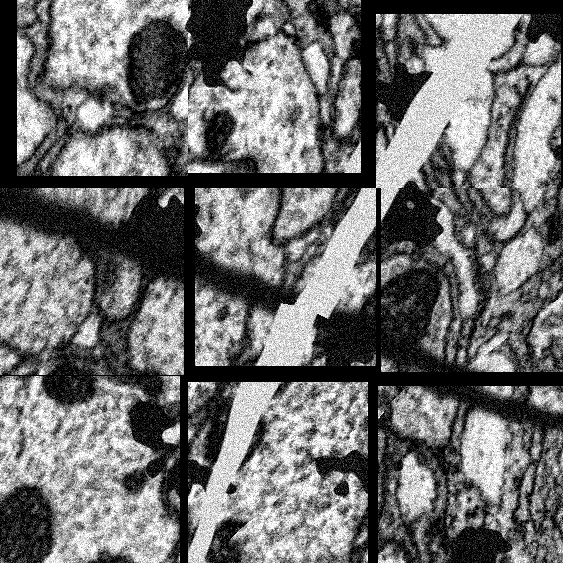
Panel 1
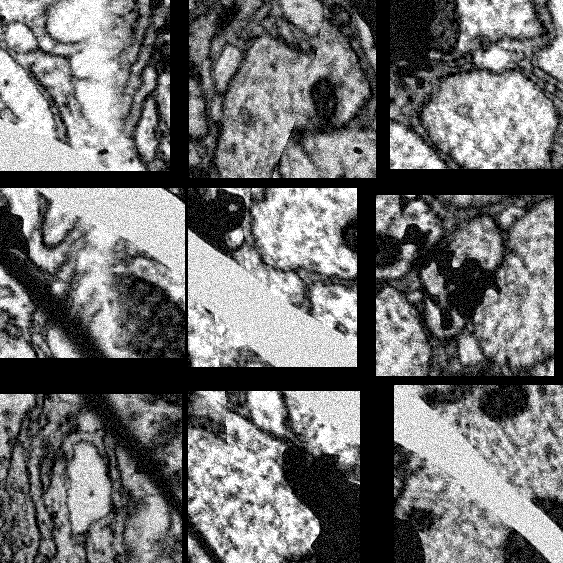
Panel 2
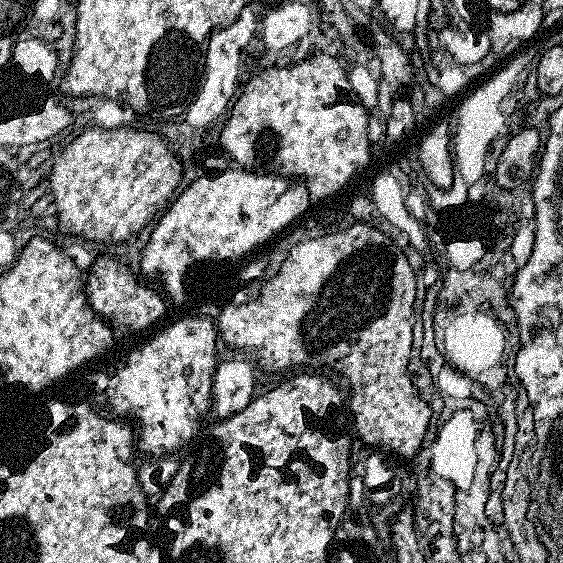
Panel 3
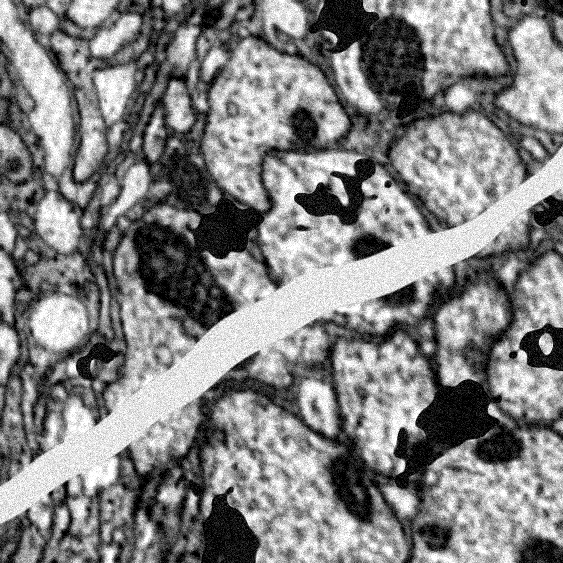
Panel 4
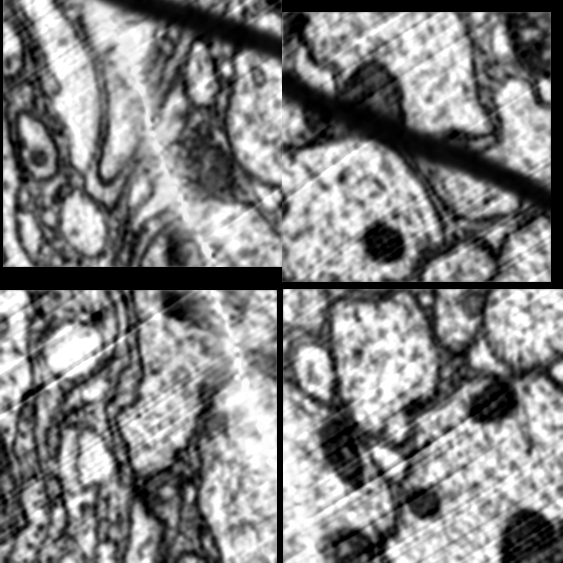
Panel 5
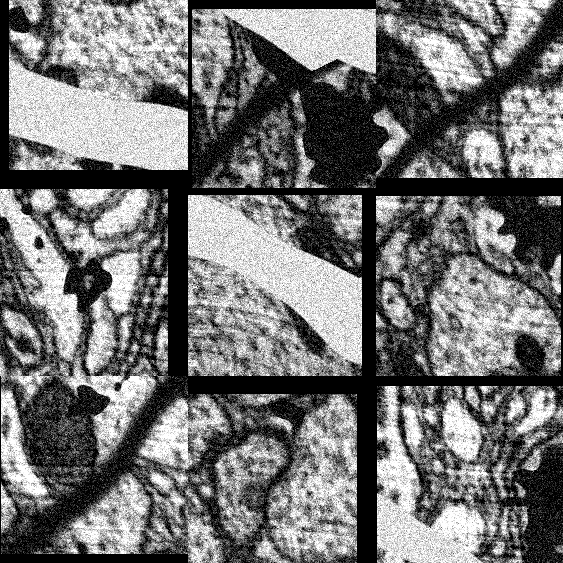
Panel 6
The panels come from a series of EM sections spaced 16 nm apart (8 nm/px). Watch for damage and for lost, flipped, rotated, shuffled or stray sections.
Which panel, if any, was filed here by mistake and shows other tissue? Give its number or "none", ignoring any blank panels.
none

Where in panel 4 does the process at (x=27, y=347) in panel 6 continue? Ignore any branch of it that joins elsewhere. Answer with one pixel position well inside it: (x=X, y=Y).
(x=15, y=163)

